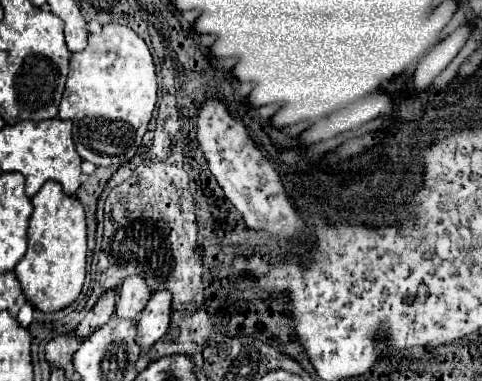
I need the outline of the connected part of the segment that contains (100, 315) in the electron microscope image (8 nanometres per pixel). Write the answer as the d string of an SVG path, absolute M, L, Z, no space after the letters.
M115 288L109 290L109 292L105 292L105 294L97 300L97 304L85 314L85 318L81 320L81 324L77 326L77 336L85 338L85 336L89 336L99 324L105 324L105 322L111 318L111 314L115 312L115 300L117 300L117 290L115 290Z

